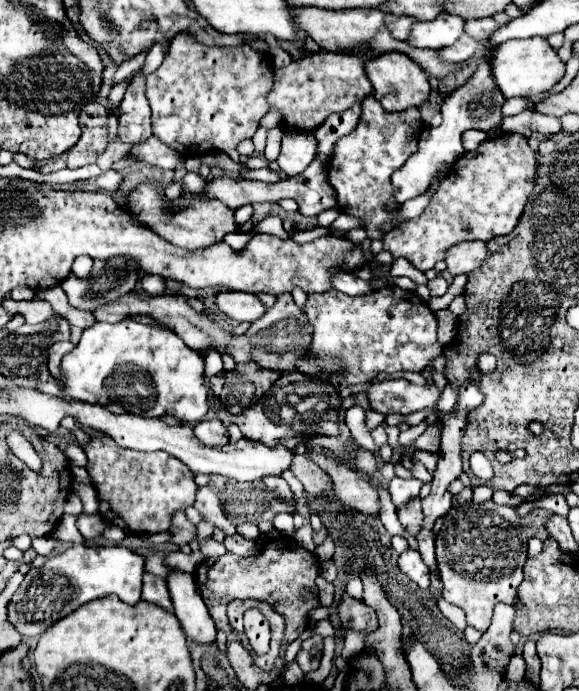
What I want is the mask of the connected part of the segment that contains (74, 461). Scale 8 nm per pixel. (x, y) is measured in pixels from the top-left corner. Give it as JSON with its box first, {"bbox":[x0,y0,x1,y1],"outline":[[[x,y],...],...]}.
{"bbox":[66,444,88,466],"outline":[[[70,444],[66,448],[66,458],[70,460],[72,466],[86,466],[88,464],[88,458],[84,454],[84,450],[78,446],[78,444]]]}

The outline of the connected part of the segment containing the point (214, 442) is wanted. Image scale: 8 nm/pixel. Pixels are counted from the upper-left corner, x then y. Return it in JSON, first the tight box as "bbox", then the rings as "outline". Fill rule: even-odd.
{"bbox":[194,418,228,446],"outline":[[[218,418],[214,420],[202,420],[196,428],[194,434],[206,444],[206,446],[224,446],[228,444],[228,432],[222,426],[222,422]]]}

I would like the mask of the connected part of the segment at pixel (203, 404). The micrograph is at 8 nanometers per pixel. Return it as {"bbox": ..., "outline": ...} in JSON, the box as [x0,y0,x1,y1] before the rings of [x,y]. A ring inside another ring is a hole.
{"bbox":[62,318,210,422],"outline":[[[124,318],[116,324],[96,322],[82,332],[80,342],[62,360],[64,392],[90,404],[116,404],[128,414],[158,418],[172,414],[180,422],[200,422],[208,408],[210,388],[204,378],[204,358],[166,326]]]}

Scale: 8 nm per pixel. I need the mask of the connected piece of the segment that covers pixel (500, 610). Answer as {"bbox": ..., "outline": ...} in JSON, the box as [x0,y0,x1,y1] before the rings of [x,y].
{"bbox":[472,603,514,668],"outline":[[[498,603],[493,612],[490,628],[472,646],[472,664],[482,664],[486,668],[506,668],[510,656],[514,654],[514,644],[510,640],[510,630],[514,622],[514,606]]]}

